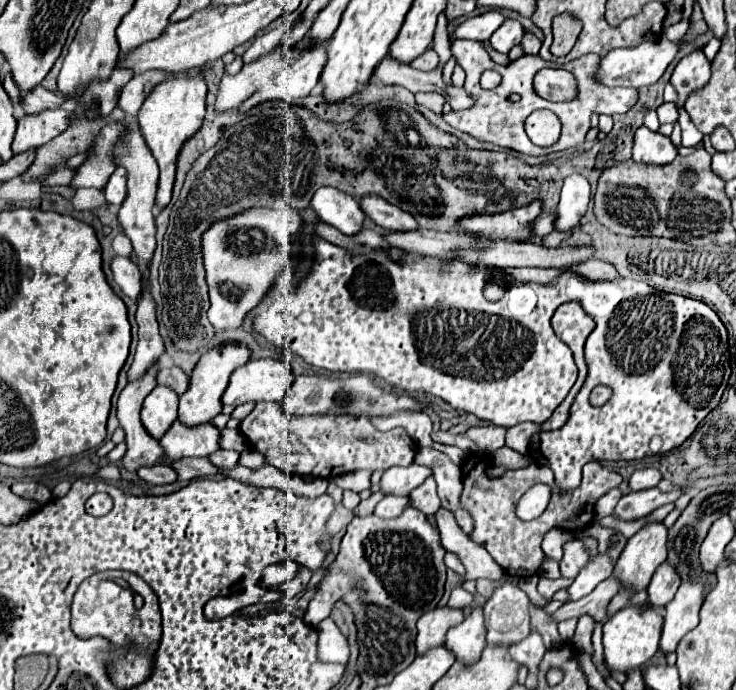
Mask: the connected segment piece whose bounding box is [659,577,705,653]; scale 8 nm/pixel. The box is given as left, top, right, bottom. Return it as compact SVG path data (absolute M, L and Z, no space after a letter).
M701 577L683 581L675 599L665 605L665 623L659 645L663 653L675 651L683 635L693 627L697 627L699 609L703 605L703 593L705 593L705 583Z

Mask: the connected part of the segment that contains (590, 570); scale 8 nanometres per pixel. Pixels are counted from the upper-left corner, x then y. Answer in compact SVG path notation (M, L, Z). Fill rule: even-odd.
M597 553L593 557L589 557L587 565L579 571L577 579L567 589L571 601L577 601L577 599L589 595L601 581L605 581L607 577L611 577L613 567L615 567L615 563L605 553Z

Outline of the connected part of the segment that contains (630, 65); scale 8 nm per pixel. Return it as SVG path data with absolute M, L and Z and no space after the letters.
M693 1L693 13L691 13L691 21L689 21L689 29L687 33L677 39L677 41L669 41L665 35L661 35L661 39L657 39L657 43L641 43L639 47L631 47L631 49L613 49L609 51L609 55L601 57L599 69L597 69L597 81L605 87L643 87L643 85L653 85L661 79L661 75L665 73L665 69L671 65L671 61L675 59L677 51L681 49L681 45L701 37L707 31L707 25L703 21L699 3Z

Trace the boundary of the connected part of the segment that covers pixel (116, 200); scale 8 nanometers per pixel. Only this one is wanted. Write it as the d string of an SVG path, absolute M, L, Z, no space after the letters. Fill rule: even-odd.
M119 167L105 187L107 205L121 205L125 201L125 167Z

